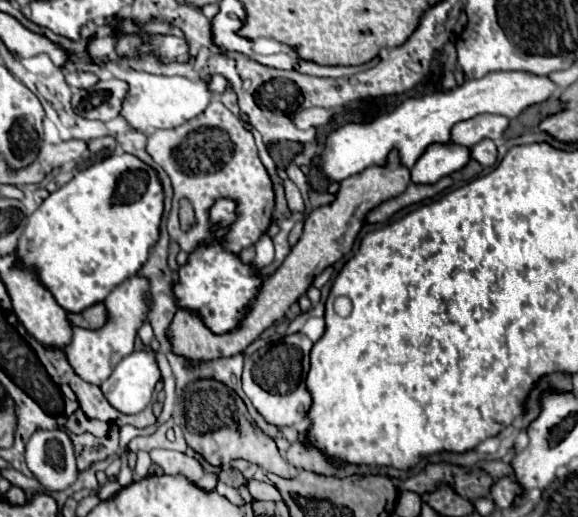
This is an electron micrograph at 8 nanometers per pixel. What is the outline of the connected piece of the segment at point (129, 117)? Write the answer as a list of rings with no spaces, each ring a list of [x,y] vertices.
[[[131,69],[137,71],[116,71],[116,77],[128,83],[128,93],[126,99],[122,103],[122,111],[120,117],[136,131],[144,131],[144,133],[152,133],[154,129],[168,129],[168,127],[178,127],[182,123],[186,123],[188,119],[196,117],[198,113],[202,113],[202,109],[206,109],[208,101],[212,99],[212,93],[208,91],[204,81],[190,81],[182,75],[156,75],[156,73],[148,73],[142,69]]]

